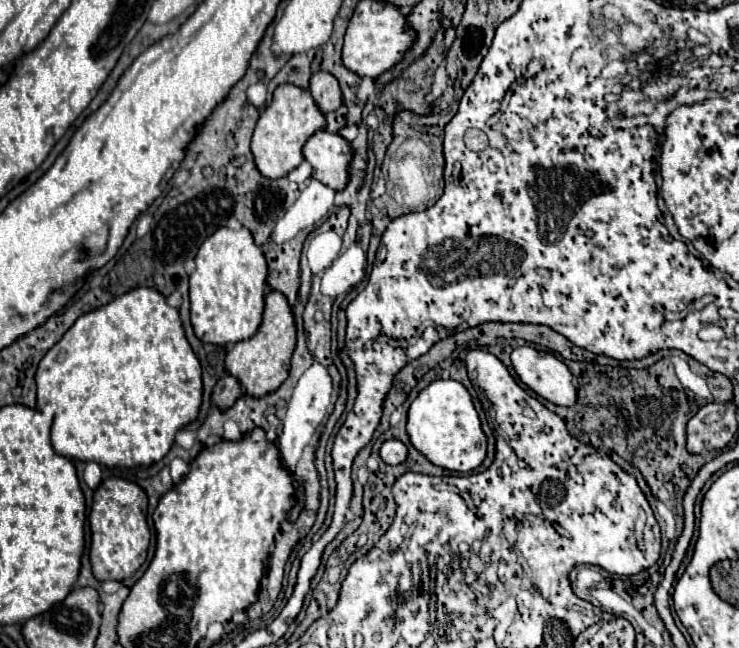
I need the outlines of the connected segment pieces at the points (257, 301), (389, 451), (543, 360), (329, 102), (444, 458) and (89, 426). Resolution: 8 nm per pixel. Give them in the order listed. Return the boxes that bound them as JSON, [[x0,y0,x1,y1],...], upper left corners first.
[[190,227,268,345],[380,439,408,465],[512,347,578,407],[310,71,342,113],[408,379,486,473],[36,287,204,467]]

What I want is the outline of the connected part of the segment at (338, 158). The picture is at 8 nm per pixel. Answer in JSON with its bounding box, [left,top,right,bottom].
[304,131,354,191]

